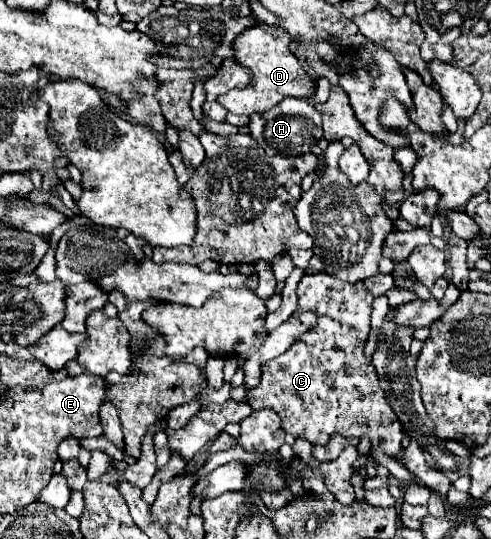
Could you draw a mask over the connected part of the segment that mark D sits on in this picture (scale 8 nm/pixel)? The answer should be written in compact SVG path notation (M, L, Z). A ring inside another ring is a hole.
M254 25L252 29L246 29L240 33L234 41L236 47L236 61L240 65L248 67L254 73L254 79L244 87L244 89L234 89L226 95L222 95L218 101L234 115L254 115L254 113L264 113L278 105L286 97L296 97L296 99L312 99L314 95L314 81L310 75L304 71L300 61L288 51L290 39L286 37L286 31L282 27L270 27L270 25Z

